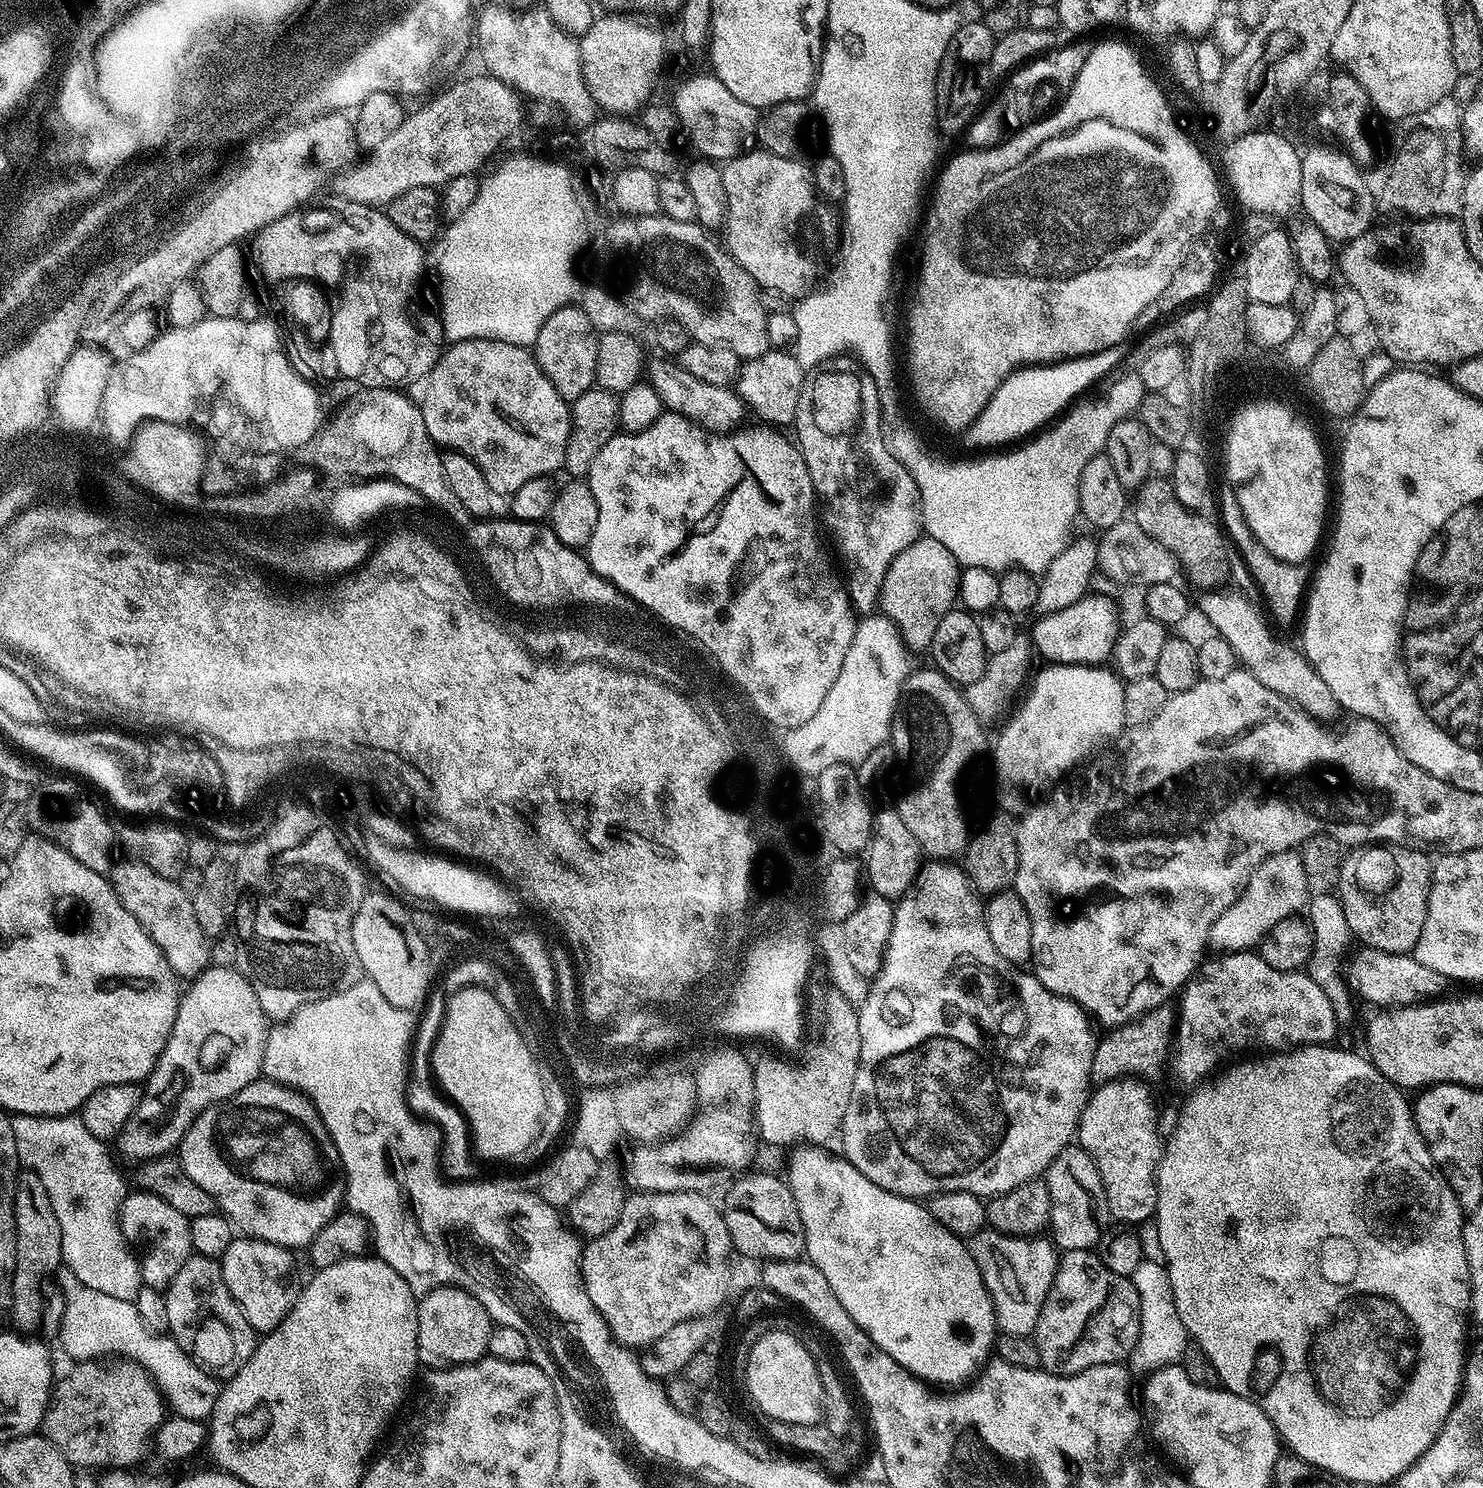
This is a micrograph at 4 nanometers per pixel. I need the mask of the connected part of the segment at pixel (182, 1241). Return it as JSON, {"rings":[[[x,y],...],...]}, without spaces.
{"rings":[[[143,1190],[129,1191],[128,1195],[124,1197],[123,1211],[126,1215],[122,1220],[122,1227],[125,1233],[130,1234],[131,1247],[139,1253],[141,1281],[147,1287],[149,1284],[152,1288],[160,1288],[159,1290],[167,1289],[168,1283],[174,1278],[174,1274],[178,1274],[178,1270],[182,1270],[188,1257],[193,1255],[188,1217],[178,1214],[178,1210],[174,1210],[174,1206],[170,1206],[170,1202],[162,1202],[162,1198],[158,1198],[158,1194]]]}

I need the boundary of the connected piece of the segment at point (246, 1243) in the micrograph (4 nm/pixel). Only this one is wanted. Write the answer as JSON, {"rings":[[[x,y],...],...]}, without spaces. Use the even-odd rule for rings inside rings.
{"rings":[[[233,1238],[226,1254],[219,1257],[226,1286],[252,1328],[276,1328],[284,1320],[285,1312],[292,1309],[298,1295],[297,1287],[292,1287],[292,1256],[289,1249],[278,1248],[265,1240]]]}

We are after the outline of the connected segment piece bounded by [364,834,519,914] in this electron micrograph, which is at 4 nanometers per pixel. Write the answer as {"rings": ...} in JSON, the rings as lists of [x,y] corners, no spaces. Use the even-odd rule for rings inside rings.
{"rings":[[[371,834],[364,837],[366,837],[364,848],[367,856],[378,866],[382,873],[386,874],[410,895],[428,900],[427,903],[430,904],[442,904],[444,908],[446,906],[456,906],[456,908],[486,912],[486,914],[514,912],[514,902],[519,898],[517,893],[491,873],[487,871],[479,873],[470,868],[471,865],[444,856],[441,857],[439,862],[430,862],[429,853],[425,853],[424,857],[420,858],[420,850],[406,850],[405,847],[388,844]]]}

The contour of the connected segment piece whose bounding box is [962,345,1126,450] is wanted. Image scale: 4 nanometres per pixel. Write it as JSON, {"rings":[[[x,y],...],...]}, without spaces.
{"rings":[[[1116,345],[1100,352],[1080,354],[1070,360],[1055,361],[1047,364],[1032,364],[1016,369],[1015,372],[1008,376],[1006,382],[995,391],[995,394],[991,396],[990,402],[986,404],[978,418],[965,429],[962,439],[970,448],[992,450],[995,449],[992,448],[994,446],[1000,448],[1015,443],[1016,441],[1014,440],[1018,438],[1023,437],[1022,439],[1025,439],[1029,437],[1032,433],[1039,431],[1044,425],[1053,421],[1060,413],[1063,413],[1078,397],[1084,394],[1082,392],[1086,388],[1112,371],[1116,366],[1118,368],[1123,363],[1125,355],[1125,349],[1121,345]]]}

